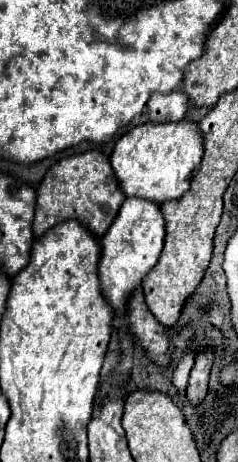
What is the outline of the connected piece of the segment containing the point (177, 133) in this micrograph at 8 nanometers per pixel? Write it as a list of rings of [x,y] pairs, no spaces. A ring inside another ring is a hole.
[[[171,122],[171,124],[141,124],[125,132],[113,148],[111,166],[115,170],[119,188],[129,198],[151,200],[155,204],[167,200],[179,200],[197,172],[203,156],[203,140],[195,122]]]

